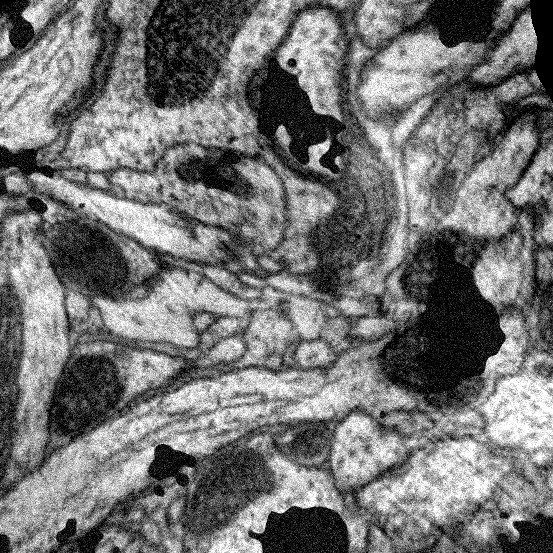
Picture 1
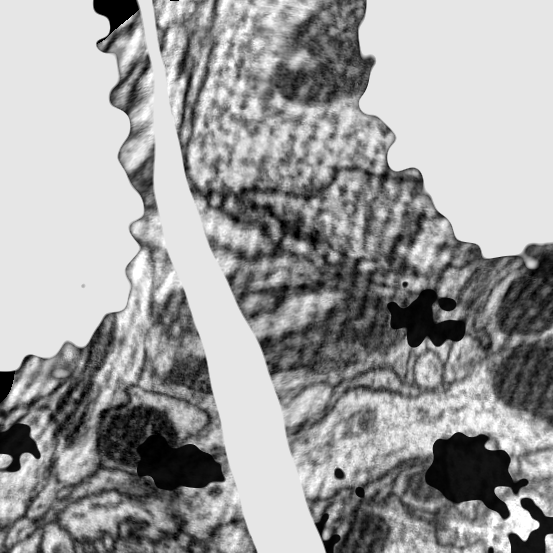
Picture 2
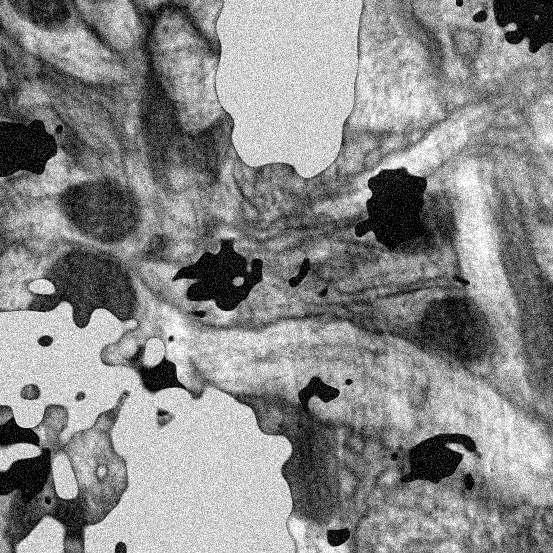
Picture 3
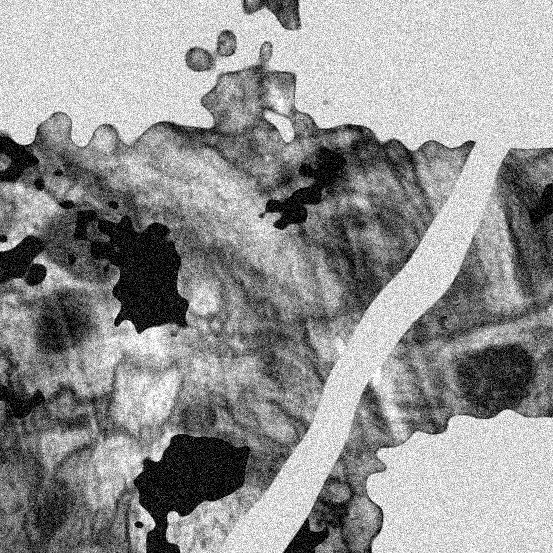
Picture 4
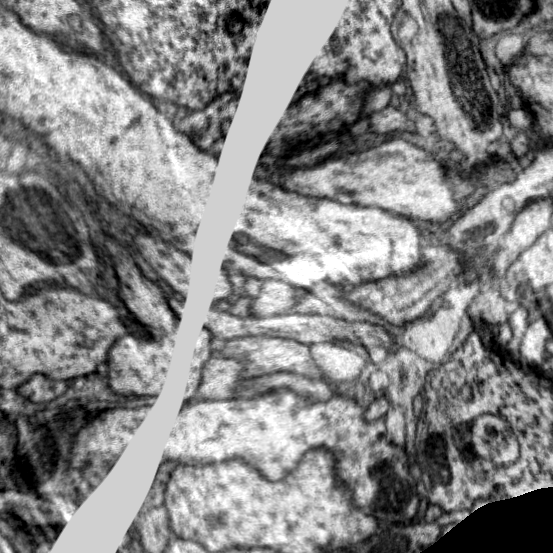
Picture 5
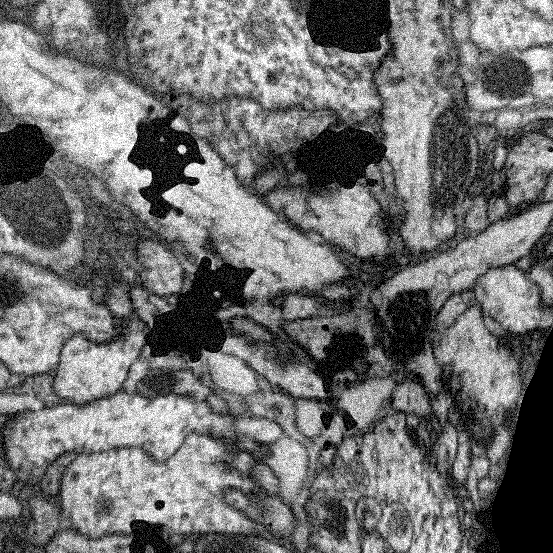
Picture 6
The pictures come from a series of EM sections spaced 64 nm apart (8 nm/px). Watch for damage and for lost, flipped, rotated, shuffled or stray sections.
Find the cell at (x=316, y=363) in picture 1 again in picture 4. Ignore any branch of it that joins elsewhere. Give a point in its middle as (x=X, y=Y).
(x=204, y=296)

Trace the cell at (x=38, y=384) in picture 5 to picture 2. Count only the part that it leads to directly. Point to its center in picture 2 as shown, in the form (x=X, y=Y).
(x=544, y=464)

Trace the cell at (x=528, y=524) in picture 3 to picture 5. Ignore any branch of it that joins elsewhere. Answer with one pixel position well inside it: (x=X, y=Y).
(x=531, y=351)

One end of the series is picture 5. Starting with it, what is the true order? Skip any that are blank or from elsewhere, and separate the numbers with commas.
5, 6, 4, 2, 3, 1

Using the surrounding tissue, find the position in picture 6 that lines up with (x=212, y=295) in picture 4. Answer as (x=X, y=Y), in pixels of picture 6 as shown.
(x=171, y=278)

